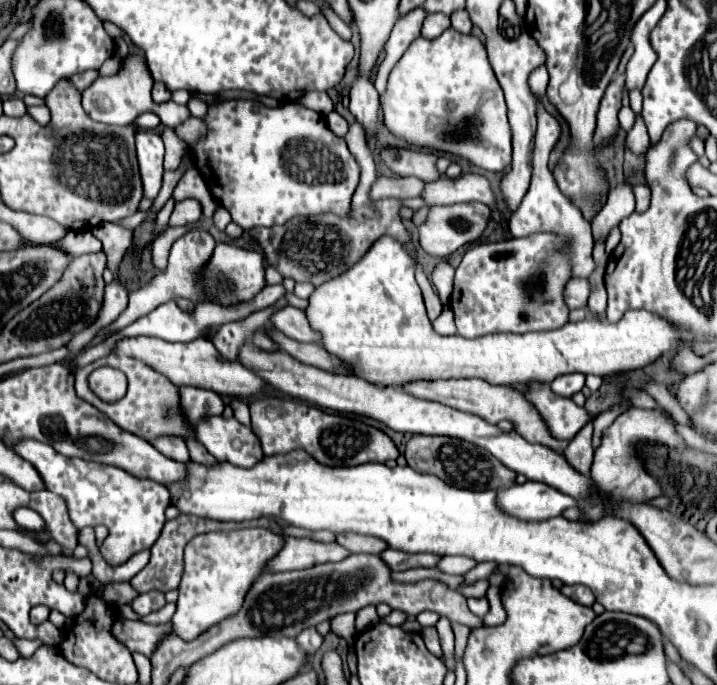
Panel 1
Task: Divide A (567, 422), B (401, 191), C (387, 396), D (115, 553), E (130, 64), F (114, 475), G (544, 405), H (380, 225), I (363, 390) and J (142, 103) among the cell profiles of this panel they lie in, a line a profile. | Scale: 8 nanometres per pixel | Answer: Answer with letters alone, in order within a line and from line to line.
A G
B
C I
D F
E J
H

